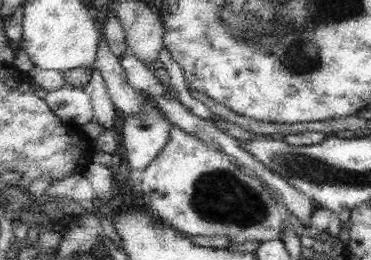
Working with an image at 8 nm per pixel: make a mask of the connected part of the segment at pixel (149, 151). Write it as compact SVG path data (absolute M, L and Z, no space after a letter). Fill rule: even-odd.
M138 95L138 100L142 102L142 114L135 117L126 117L123 131L120 132L121 144L126 149L126 158L129 170L143 170L158 156L158 153L168 142L168 134L172 127L168 119L164 119L161 112L157 110L151 102L146 102L144 97Z

